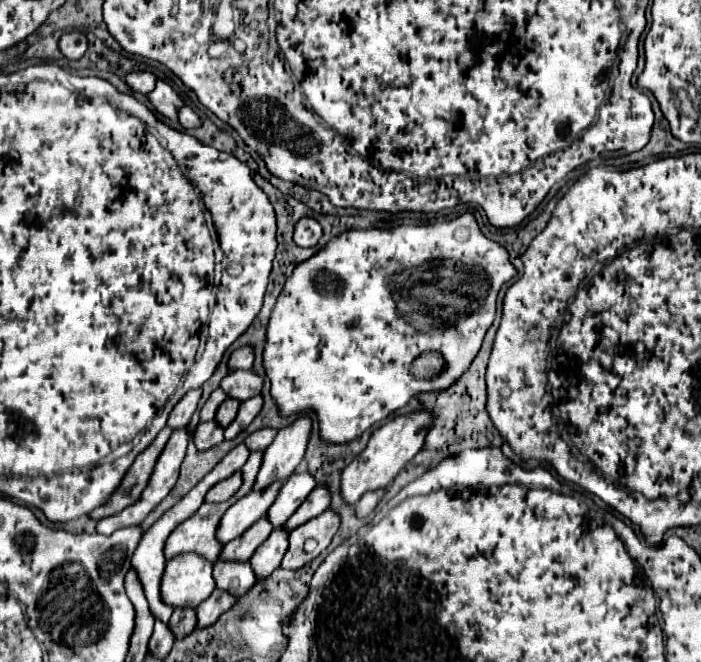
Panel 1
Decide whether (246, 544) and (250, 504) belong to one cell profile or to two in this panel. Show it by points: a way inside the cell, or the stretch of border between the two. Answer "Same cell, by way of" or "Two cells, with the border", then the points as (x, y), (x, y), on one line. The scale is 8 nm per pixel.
Two cells, with the border (223, 544), (228, 544), (228, 542), (239, 538), (250, 526), (253, 526), (260, 518), (265, 517)

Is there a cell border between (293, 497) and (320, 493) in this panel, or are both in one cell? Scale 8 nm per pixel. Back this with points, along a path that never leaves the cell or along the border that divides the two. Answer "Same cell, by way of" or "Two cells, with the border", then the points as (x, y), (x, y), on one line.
Two cells, with the border (282, 527), (286, 520), (304, 503), (308, 494), (317, 485)

